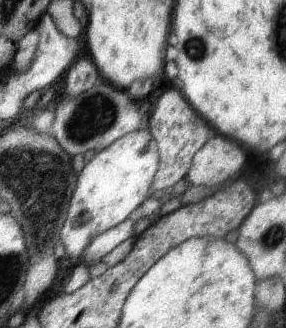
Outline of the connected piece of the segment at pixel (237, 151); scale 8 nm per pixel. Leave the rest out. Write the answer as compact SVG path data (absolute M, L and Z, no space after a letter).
M217 134L194 154L185 178L192 185L218 187L230 174L234 177L244 160L246 154L238 142Z

